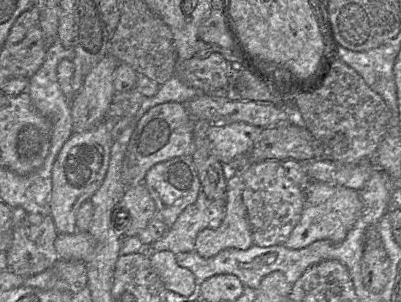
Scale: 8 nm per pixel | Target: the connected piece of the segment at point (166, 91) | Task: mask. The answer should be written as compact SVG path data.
M176 76L171 77L165 83L160 85L156 95L152 97L144 97L139 110L136 113L136 120L140 118L152 107L166 103L166 102L179 102L185 103L198 95L202 91L194 87L185 85Z

